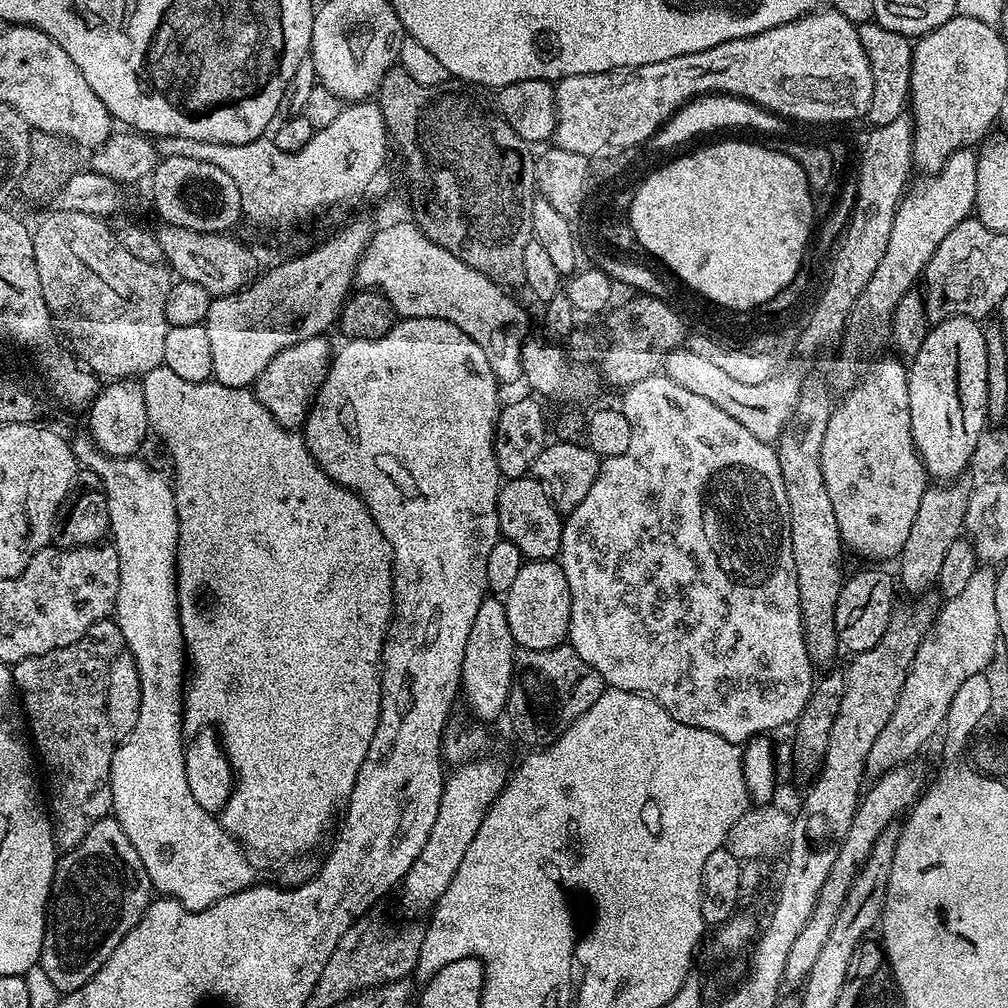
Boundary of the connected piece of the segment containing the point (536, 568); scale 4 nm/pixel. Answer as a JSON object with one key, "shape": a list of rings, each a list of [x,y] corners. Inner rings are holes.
{"shape":[[[529,560],[521,564],[514,586],[504,600],[506,618],[510,618],[510,634],[517,645],[530,650],[557,648],[568,640],[570,626],[570,586],[566,574],[556,560]]]}

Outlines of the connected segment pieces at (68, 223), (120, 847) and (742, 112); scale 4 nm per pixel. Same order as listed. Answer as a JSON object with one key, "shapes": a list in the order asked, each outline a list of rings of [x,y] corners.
{"shapes":[[[[71,210],[55,211],[34,228],[32,241],[44,301],[59,335],[68,339],[67,347],[97,377],[143,378],[164,362],[166,334],[170,327],[165,312],[166,294],[173,286],[173,273],[164,264],[134,258],[134,254],[122,246],[119,235],[111,232],[101,217]]],[[[105,818],[90,826],[90,834],[78,842],[76,848],[69,848],[59,857],[56,873],[52,879],[52,895],[48,902],[48,914],[44,926],[44,941],[40,951],[39,967],[46,970],[50,982],[58,986],[61,994],[73,992],[94,974],[114,954],[118,942],[130,934],[130,930],[142,918],[142,914],[154,899],[154,889],[146,874],[146,866],[142,866],[142,858],[138,858],[138,850],[126,838],[122,826],[115,818]]],[[[705,93],[700,97],[689,100],[655,133],[652,139],[653,146],[658,148],[672,148],[678,146],[700,134],[724,128],[750,128],[766,134],[784,136],[791,132],[793,123],[783,116],[769,112],[739,96],[729,96],[727,93]]]]}

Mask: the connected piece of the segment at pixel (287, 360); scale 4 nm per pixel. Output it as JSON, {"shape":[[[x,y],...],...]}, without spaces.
{"shape":[[[311,336],[282,350],[264,367],[255,382],[256,400],[262,402],[262,406],[266,406],[266,410],[270,410],[270,414],[284,428],[299,429],[316,400],[334,355],[333,349],[328,349],[326,341],[324,336]]]}

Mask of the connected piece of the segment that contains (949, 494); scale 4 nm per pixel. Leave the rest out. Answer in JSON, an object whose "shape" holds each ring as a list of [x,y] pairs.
{"shape":[[[940,482],[930,486],[922,494],[922,502],[918,502],[918,514],[914,514],[914,526],[910,526],[910,538],[906,538],[906,546],[902,546],[898,557],[898,584],[901,589],[904,587],[908,592],[916,592],[919,588],[933,587],[936,584],[938,570],[942,570],[942,558],[945,557],[946,550],[965,531],[964,519],[970,488],[969,485],[960,483]]]}

